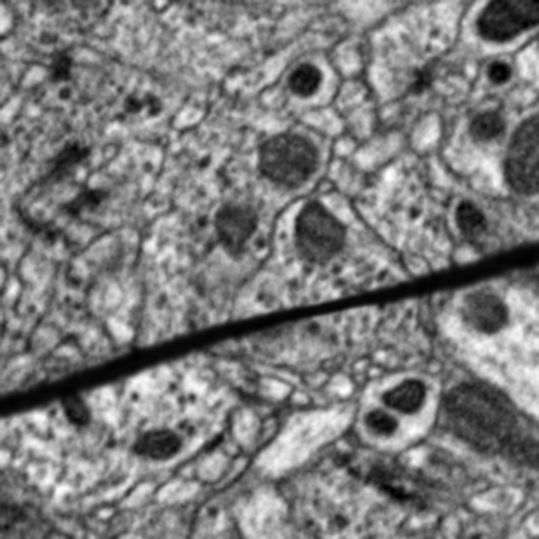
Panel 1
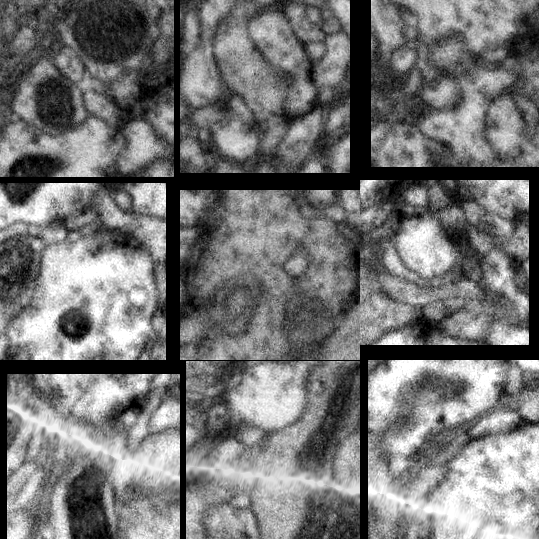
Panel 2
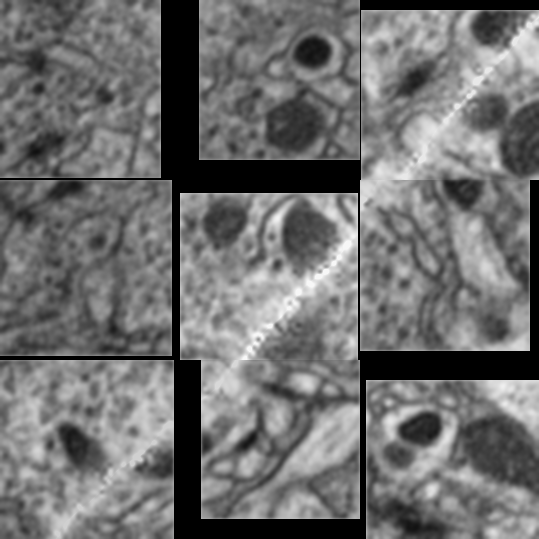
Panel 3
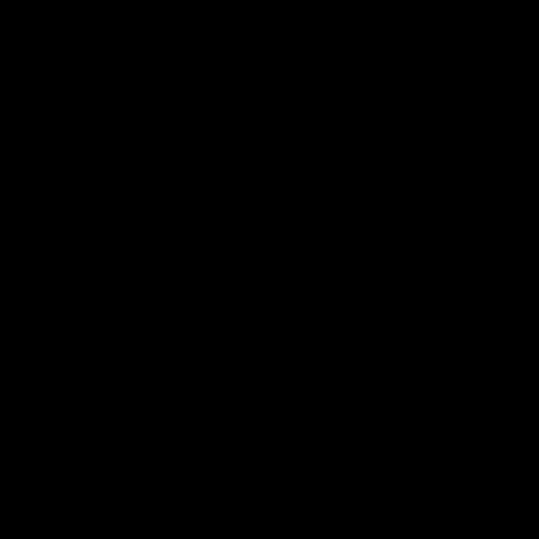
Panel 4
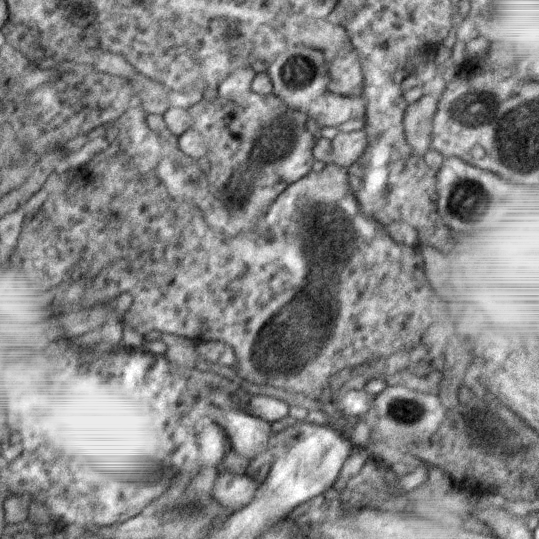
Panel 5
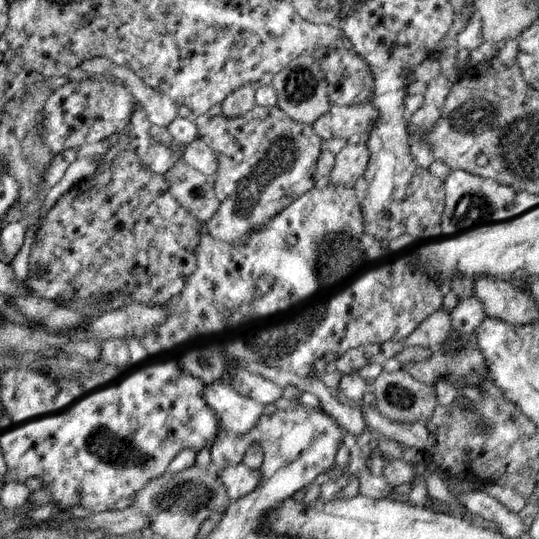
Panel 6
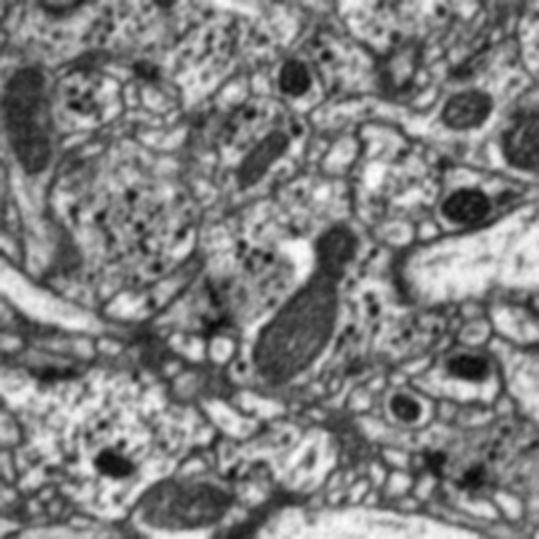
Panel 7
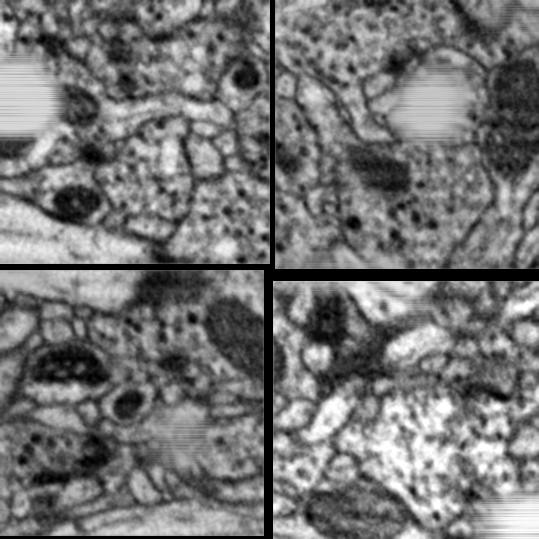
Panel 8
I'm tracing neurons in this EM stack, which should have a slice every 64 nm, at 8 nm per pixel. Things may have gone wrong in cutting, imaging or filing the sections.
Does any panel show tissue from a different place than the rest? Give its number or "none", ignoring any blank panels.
2

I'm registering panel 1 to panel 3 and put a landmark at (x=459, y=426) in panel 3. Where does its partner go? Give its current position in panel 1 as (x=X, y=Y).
(x=442, y=391)

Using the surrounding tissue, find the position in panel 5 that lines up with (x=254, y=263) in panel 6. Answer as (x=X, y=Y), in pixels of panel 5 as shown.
(x=247, y=245)

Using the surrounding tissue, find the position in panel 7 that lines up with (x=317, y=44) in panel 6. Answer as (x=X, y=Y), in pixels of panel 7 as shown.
(x=314, y=36)

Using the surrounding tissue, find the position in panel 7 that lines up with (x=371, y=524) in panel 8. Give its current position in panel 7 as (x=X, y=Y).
(x=170, y=513)

